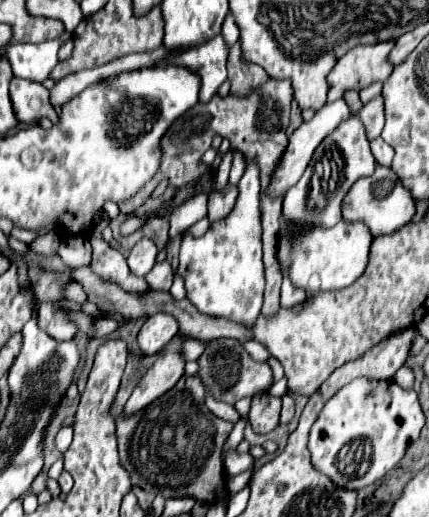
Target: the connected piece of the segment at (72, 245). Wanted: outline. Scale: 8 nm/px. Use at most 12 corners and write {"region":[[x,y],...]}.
{"region":[[65,237],[57,257],[67,267],[91,265],[91,243]]}

